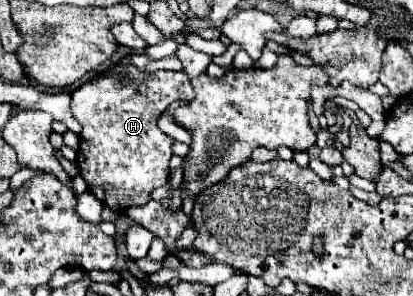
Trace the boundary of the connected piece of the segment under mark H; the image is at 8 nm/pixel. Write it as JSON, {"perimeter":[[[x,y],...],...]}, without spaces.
{"perimeter":[[[158,70],[152,76],[132,76],[124,84],[86,82],[72,92],[72,114],[82,124],[76,164],[88,190],[114,212],[150,202],[154,188],[168,184],[172,138],[158,126],[158,116],[176,100],[192,98],[194,90],[184,72]]]}

